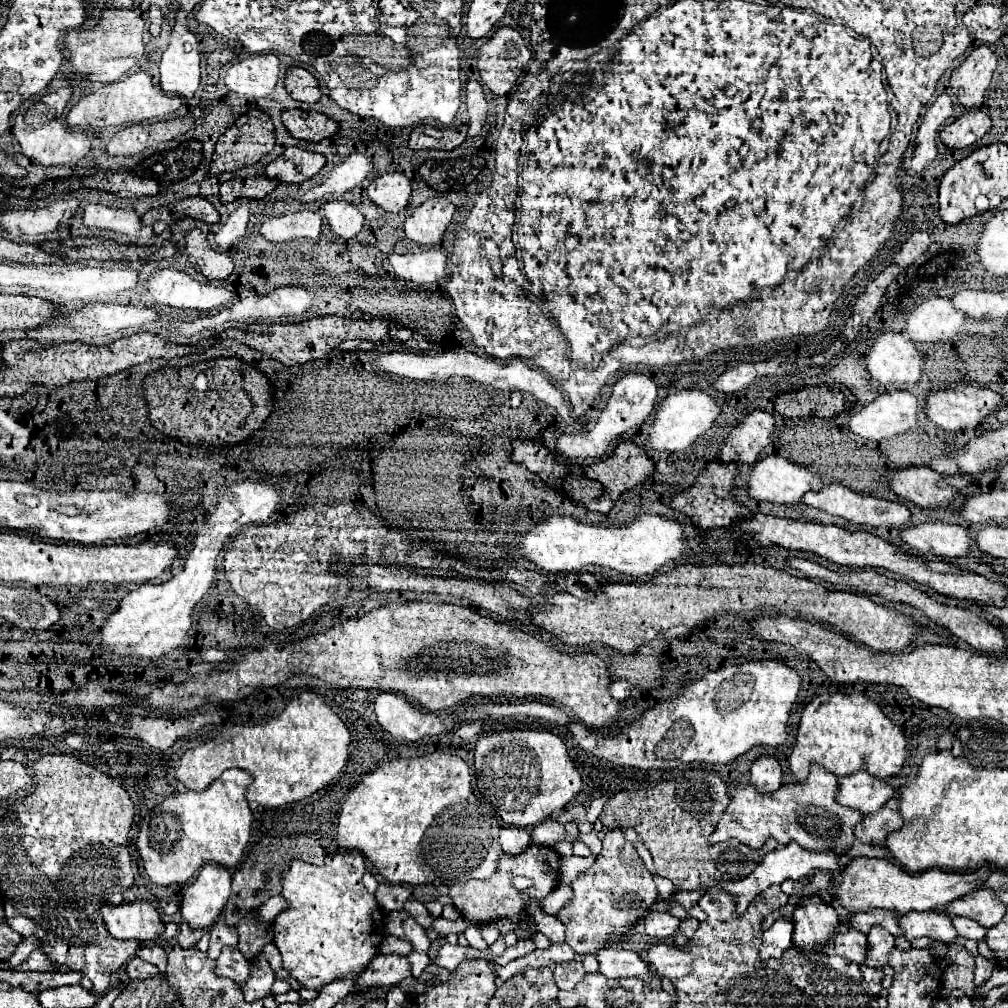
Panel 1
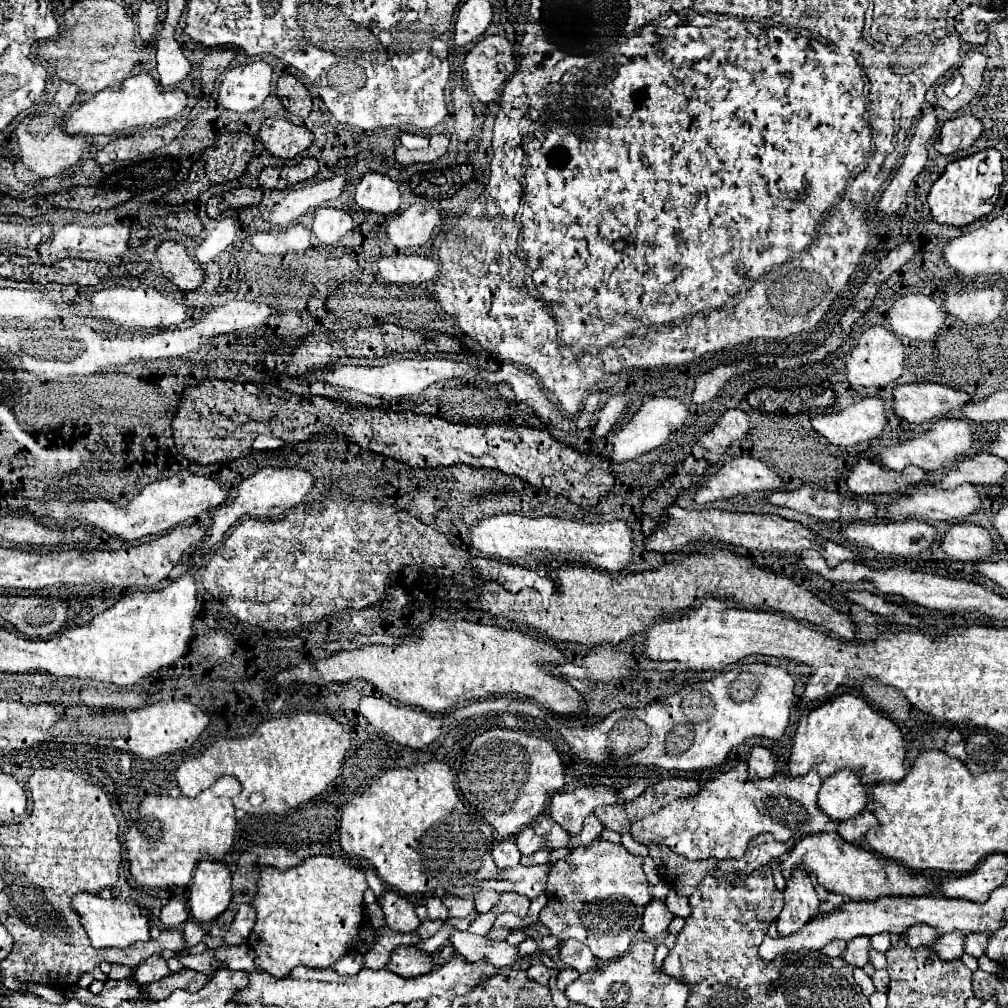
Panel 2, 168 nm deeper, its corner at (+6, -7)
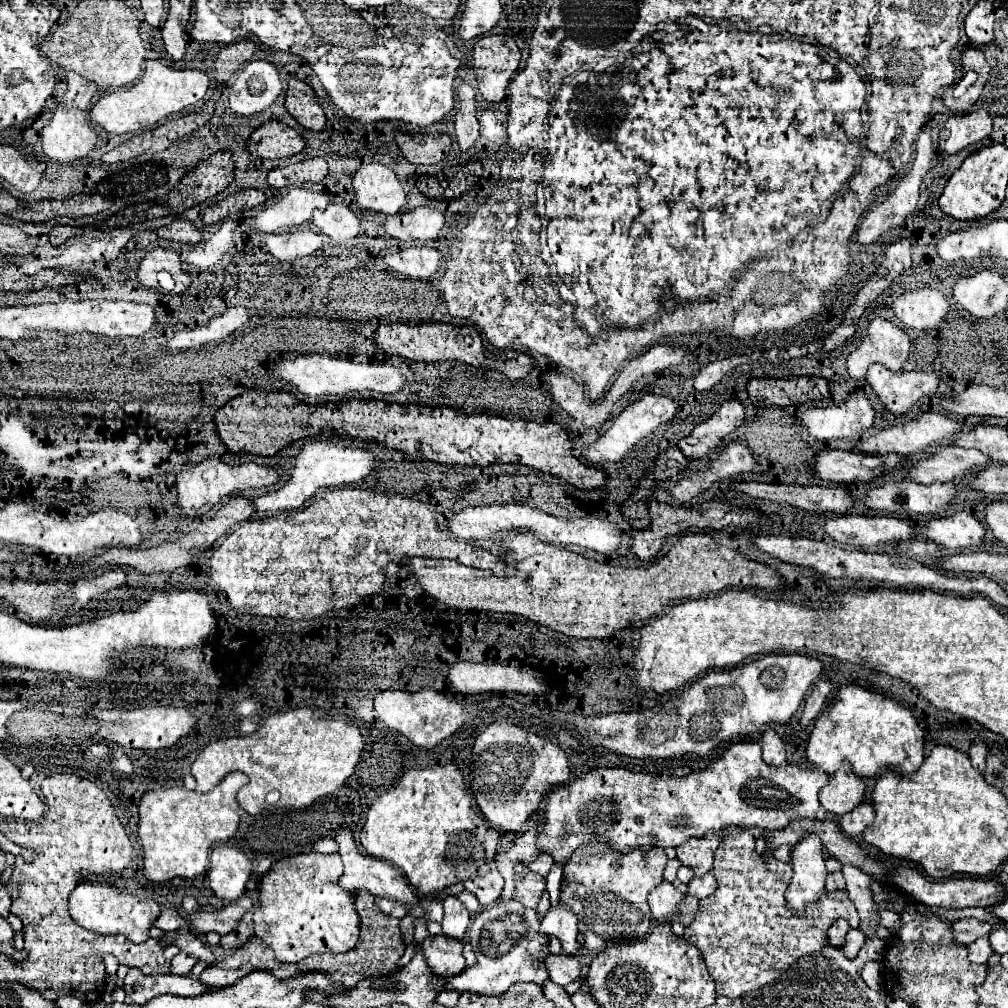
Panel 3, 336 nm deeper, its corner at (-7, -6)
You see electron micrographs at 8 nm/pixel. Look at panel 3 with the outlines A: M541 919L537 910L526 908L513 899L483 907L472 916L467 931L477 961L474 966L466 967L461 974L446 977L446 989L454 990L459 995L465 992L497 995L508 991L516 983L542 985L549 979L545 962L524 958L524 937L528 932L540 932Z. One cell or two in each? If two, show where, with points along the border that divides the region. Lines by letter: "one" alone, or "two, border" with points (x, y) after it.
A: one

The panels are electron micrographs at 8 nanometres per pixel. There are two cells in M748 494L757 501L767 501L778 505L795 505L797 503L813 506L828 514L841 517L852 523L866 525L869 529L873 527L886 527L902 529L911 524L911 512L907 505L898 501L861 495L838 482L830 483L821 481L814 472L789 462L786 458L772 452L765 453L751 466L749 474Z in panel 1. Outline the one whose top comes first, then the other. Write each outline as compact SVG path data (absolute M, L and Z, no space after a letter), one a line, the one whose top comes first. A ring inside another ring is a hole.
M772 452L765 453L755 461L751 466L751 474L749 474L748 494L757 501L767 501L778 505L795 505L801 503L806 496L806 492L816 491L822 488L824 481L814 472L789 462L786 458L774 454Z
M824 482L821 489L816 491L806 492L806 496L801 500L803 504L813 506L828 514L841 517L852 523L866 525L869 529L873 527L886 527L902 529L902 527L911 524L911 512L907 505L898 501L890 501L887 499L877 498L868 495L861 495L838 482Z

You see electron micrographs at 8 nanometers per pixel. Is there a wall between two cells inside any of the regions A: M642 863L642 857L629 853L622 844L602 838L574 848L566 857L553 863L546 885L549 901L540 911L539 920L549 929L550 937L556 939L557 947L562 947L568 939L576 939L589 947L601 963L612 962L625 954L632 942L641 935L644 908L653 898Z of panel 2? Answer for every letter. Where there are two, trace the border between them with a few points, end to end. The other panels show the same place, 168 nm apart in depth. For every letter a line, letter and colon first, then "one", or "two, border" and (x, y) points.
A: one

